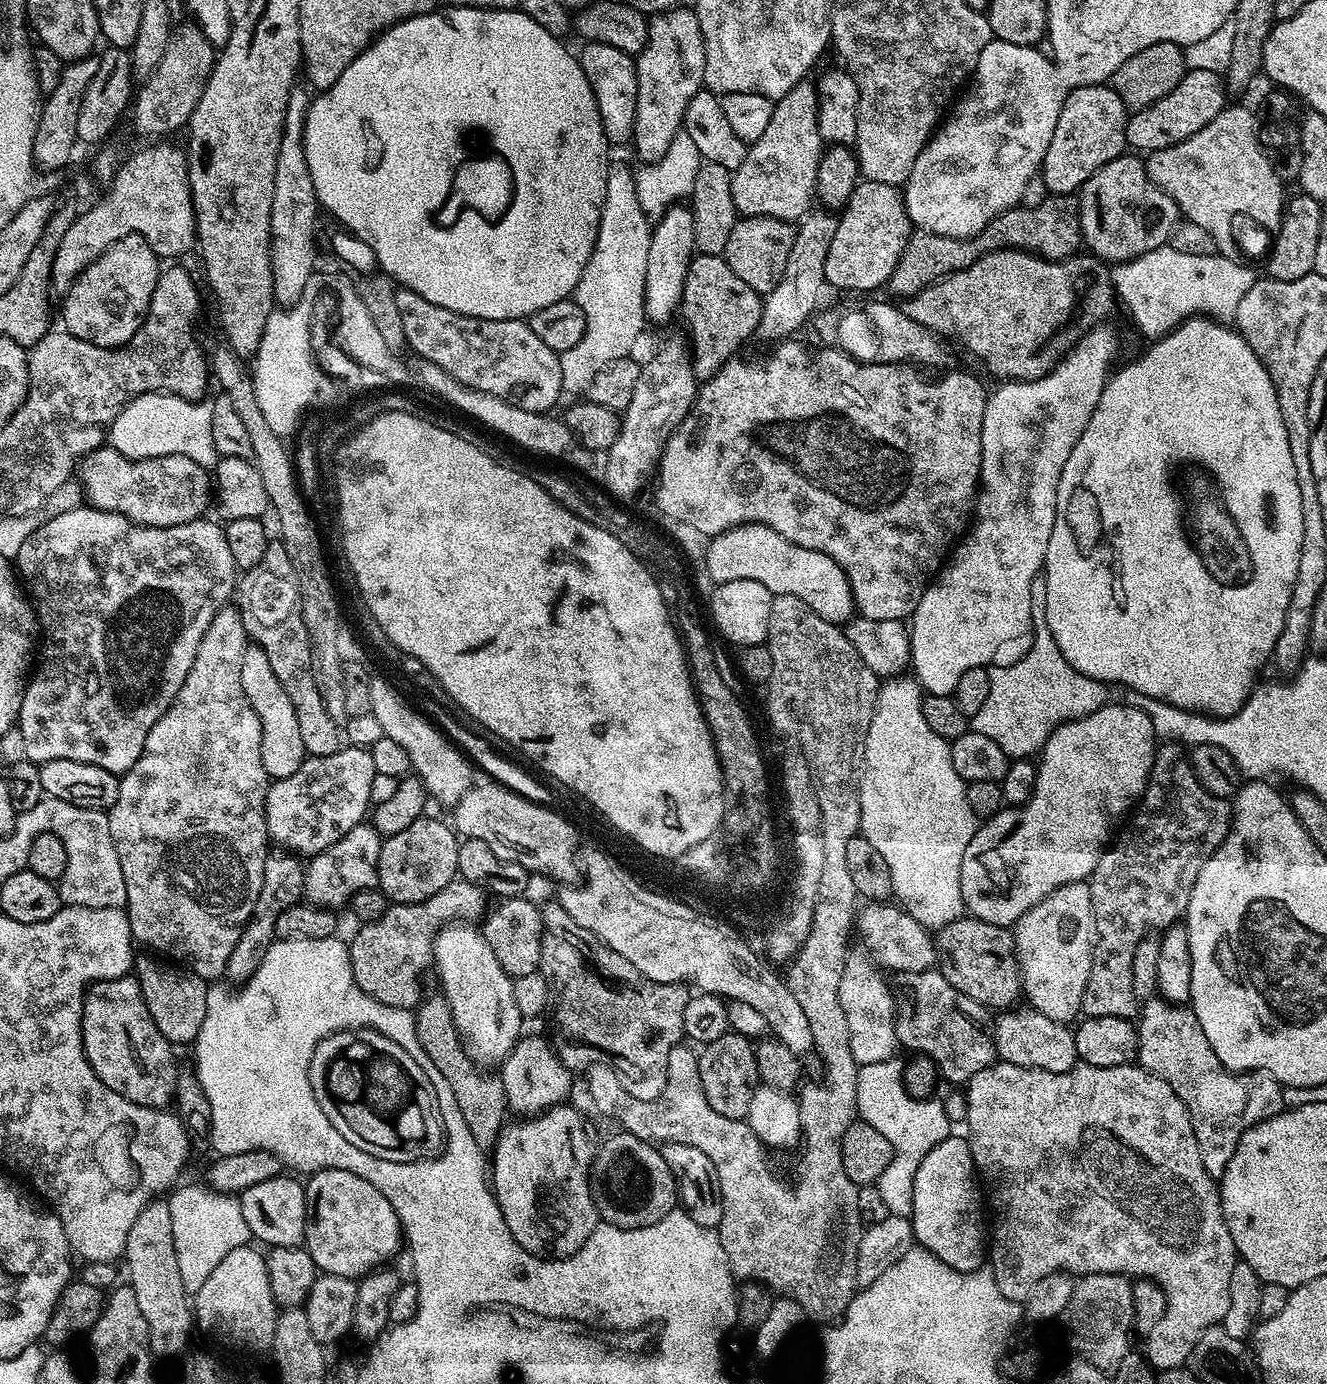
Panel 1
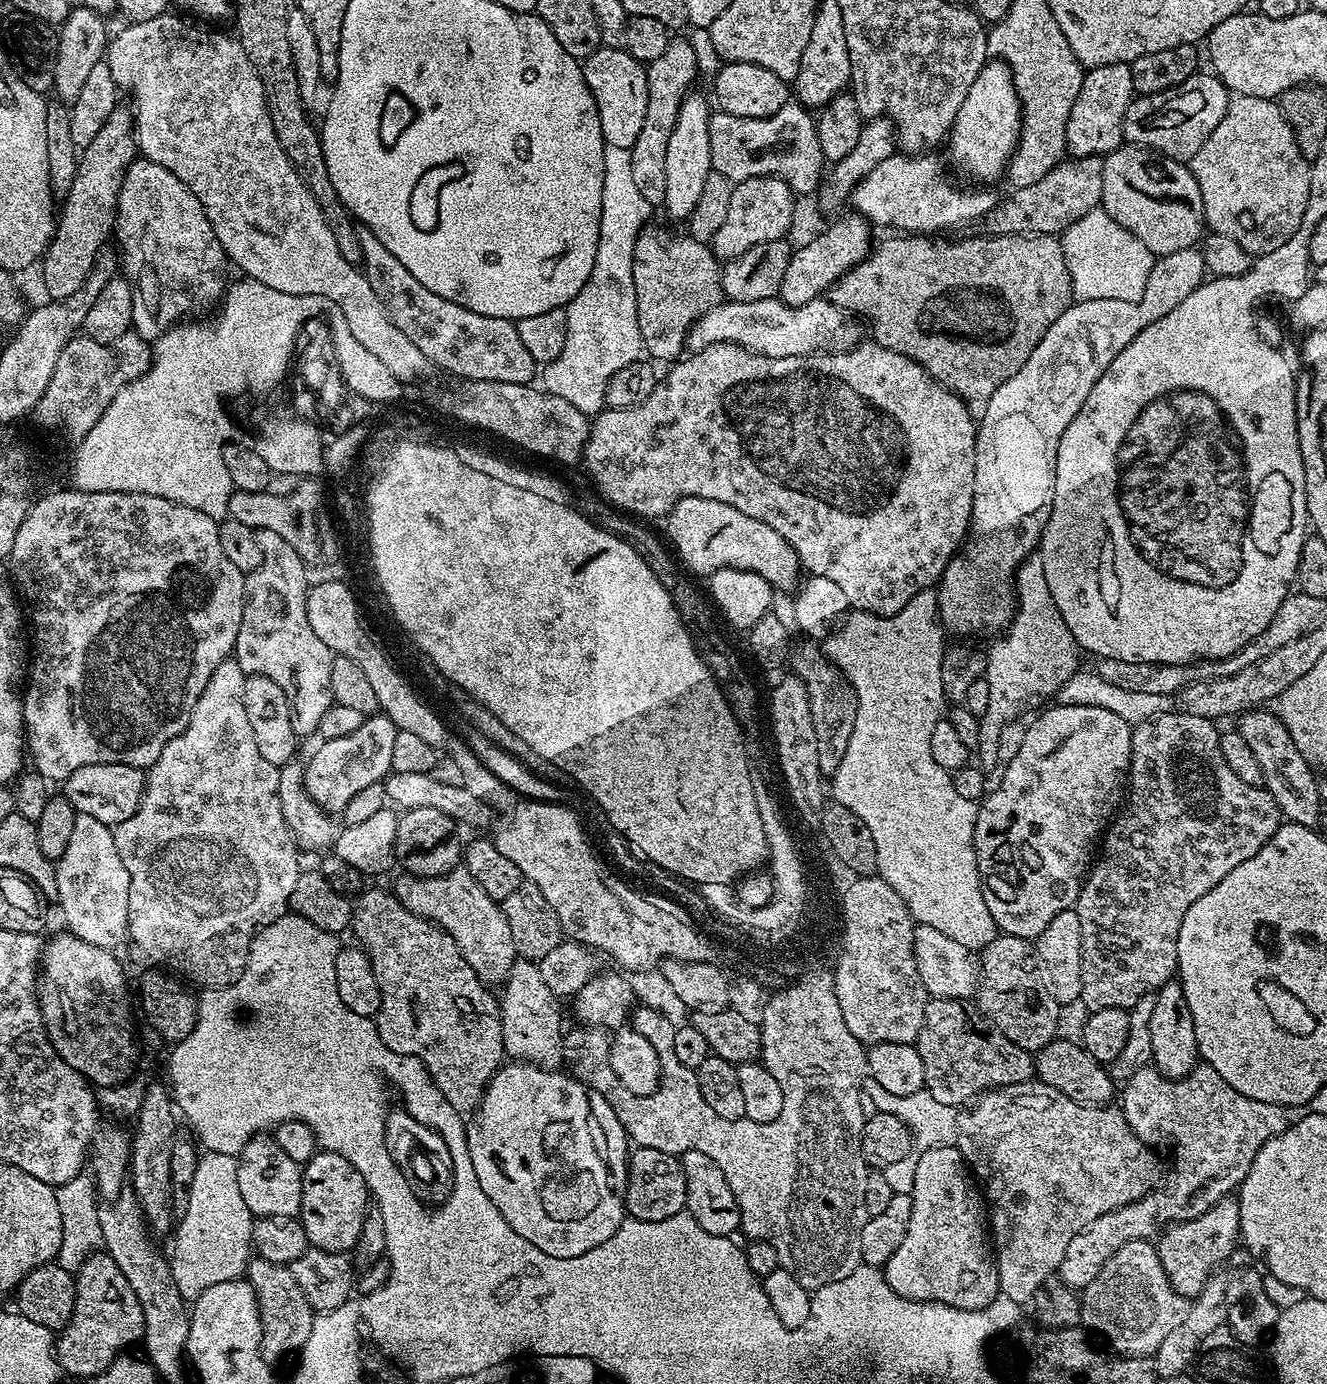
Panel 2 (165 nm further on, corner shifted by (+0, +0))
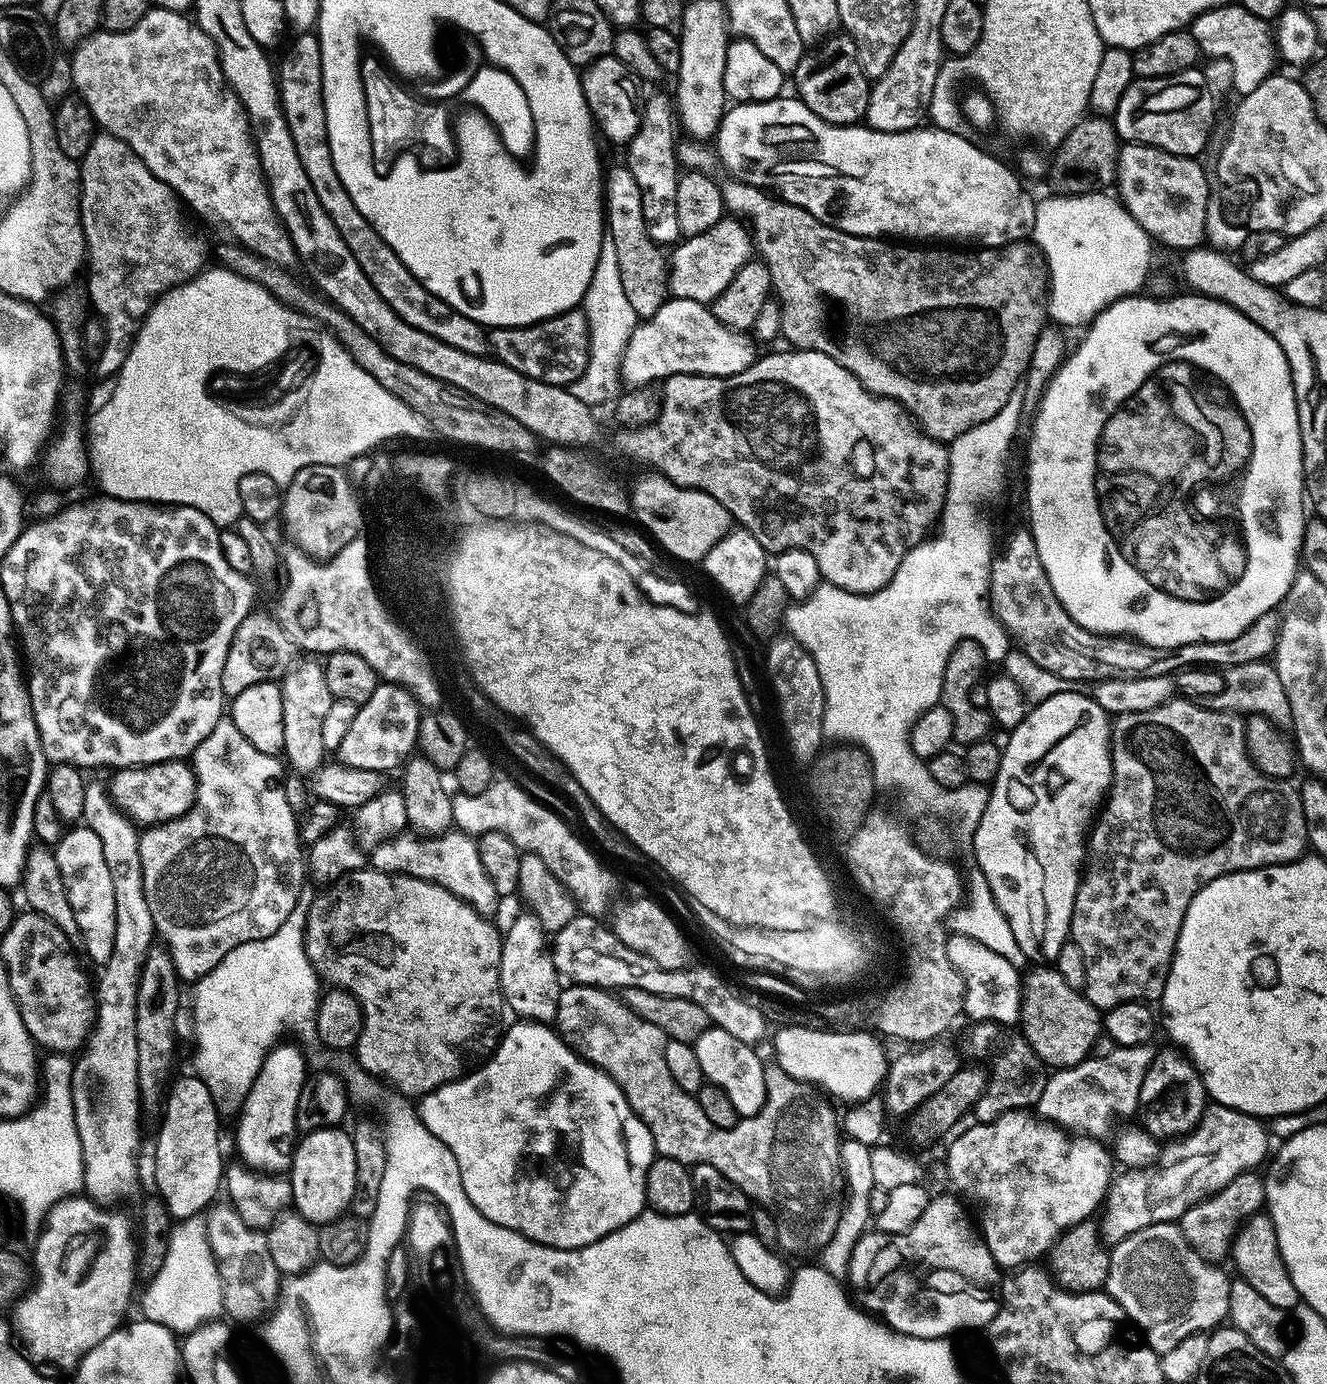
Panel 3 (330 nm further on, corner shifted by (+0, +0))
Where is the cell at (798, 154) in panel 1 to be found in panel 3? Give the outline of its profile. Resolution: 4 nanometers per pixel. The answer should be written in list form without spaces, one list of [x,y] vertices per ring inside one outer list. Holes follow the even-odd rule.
[[[725,218],[702,234],[681,239],[672,250],[668,278],[671,295],[677,300],[693,300],[711,305],[718,294],[730,286],[734,274],[742,270],[746,261],[753,259],[754,236],[743,219]]]

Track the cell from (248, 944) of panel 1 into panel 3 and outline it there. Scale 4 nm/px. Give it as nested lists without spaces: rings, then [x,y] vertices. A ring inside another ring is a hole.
[[[308,658],[305,664],[297,663],[288,675],[283,677],[280,684],[284,697],[282,718],[278,723],[286,729],[282,742],[282,756],[293,773],[305,778],[319,772],[326,763],[326,753],[322,746],[322,722],[326,719],[333,702],[330,690],[326,687],[323,663],[316,661],[315,664],[312,660],[315,659]]]

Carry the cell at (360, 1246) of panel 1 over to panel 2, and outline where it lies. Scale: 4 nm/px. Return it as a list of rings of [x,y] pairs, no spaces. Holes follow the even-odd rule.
[[[317,1150],[302,1171],[302,1206],[298,1219],[306,1230],[309,1245],[327,1252],[351,1253],[358,1234],[362,1234],[362,1222],[370,1207],[370,1193],[362,1174],[342,1158],[339,1150]]]

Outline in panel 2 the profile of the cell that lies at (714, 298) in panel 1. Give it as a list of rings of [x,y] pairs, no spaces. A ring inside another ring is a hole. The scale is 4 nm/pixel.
[[[652,227],[641,230],[634,242],[638,330],[643,351],[647,355],[649,352],[653,361],[672,362],[685,351],[693,324],[725,299],[724,287],[720,284],[722,264],[708,244],[693,240],[687,234],[679,240],[664,228]]]

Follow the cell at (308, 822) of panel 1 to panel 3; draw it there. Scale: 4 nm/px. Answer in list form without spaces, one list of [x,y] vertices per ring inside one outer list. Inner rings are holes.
[[[381,682],[367,702],[357,707],[354,723],[346,738],[342,738],[339,763],[358,770],[376,770],[387,774],[392,772],[391,768],[399,769],[417,747],[421,715],[420,705],[408,691],[397,684]]]

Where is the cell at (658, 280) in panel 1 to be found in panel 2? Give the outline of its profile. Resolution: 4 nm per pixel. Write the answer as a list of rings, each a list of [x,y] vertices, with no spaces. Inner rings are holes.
[[[690,94],[682,102],[678,110],[678,122],[674,122],[674,130],[671,131],[670,142],[666,149],[666,194],[662,205],[663,211],[668,211],[672,220],[687,221],[690,214],[694,214],[694,206],[698,206],[698,197],[702,194],[706,178],[714,171],[710,158],[710,118],[713,109],[708,108],[708,100],[704,96]]]

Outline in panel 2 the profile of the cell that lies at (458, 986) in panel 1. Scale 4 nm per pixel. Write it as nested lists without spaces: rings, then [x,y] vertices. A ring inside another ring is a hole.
[[[463,866],[451,868],[441,876],[409,876],[400,874],[394,887],[395,896],[406,910],[437,924],[462,950],[462,958],[474,966],[474,974],[489,986],[503,985],[512,964],[518,959],[510,922],[506,922],[503,907],[467,872]]]

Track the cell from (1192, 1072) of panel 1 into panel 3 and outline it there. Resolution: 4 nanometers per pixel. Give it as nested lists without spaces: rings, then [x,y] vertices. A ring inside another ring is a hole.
[[[1209,1103],[1200,1123],[1191,1132],[1165,1143],[1155,1163],[1148,1168],[1121,1171],[1121,1176],[1119,1173],[1109,1184],[1108,1195],[1102,1205],[1104,1217],[1098,1220],[1101,1241],[1115,1246],[1146,1226],[1179,1222],[1186,1210],[1209,1200],[1215,1192],[1234,1182],[1238,1174],[1259,1169],[1259,1164],[1263,1165],[1270,1156],[1264,1124],[1259,1116]]]

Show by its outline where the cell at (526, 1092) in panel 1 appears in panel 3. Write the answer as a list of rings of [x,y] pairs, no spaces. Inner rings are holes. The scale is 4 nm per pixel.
[[[523,915],[509,926],[508,932],[506,928],[500,941],[500,988],[504,991],[505,1005],[520,1015],[517,1017],[528,1022],[551,1025],[558,1010],[562,977],[552,961],[550,940],[544,927],[540,925],[536,916]]]

